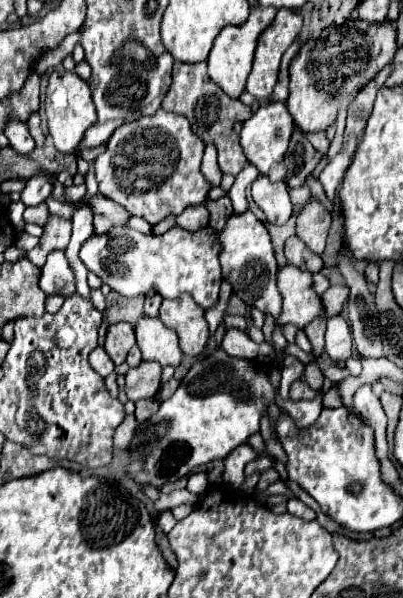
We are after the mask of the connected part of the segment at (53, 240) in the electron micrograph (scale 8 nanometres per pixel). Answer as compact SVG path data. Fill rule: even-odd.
M52 215L52 221L48 221L48 225L44 225L44 233L40 237L40 243L32 251L28 251L26 257L32 261L32 265L42 269L46 257L52 251L66 249L68 241L70 241L70 233L72 233L70 219L62 219L62 217Z

